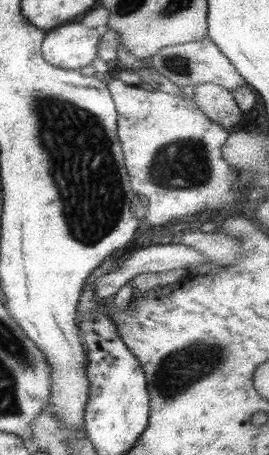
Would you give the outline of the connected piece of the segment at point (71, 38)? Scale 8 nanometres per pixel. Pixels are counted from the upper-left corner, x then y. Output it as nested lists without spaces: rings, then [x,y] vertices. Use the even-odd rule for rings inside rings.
[[[78,19],[72,22],[47,31],[41,44],[42,58],[55,67],[68,71],[78,71],[84,66],[88,66],[97,57],[98,43],[101,34],[95,28],[86,28],[80,24]]]

